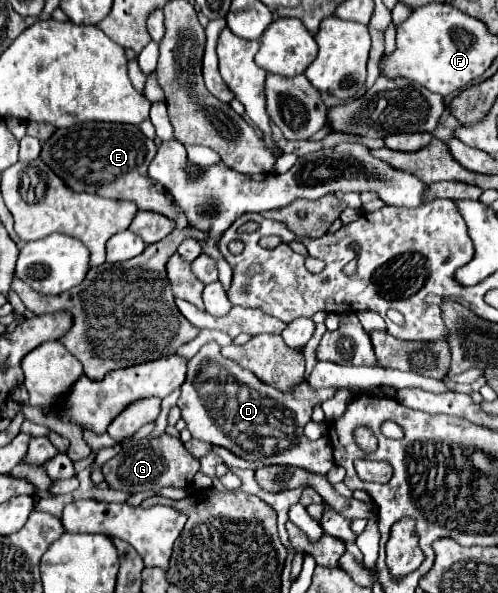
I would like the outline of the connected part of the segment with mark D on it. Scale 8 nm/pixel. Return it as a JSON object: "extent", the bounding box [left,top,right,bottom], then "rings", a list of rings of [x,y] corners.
{"extent":[178,342,334,476],"rings":[[[208,342],[188,362],[178,406],[192,438],[224,446],[240,458],[260,460],[266,466],[286,464],[326,476],[334,466],[332,448],[326,440],[310,442],[304,436],[304,426],[310,422],[312,408],[330,396],[334,396],[334,388],[312,390],[306,382],[292,392],[270,388],[256,376],[250,376],[248,370],[226,360],[216,342]]]}

